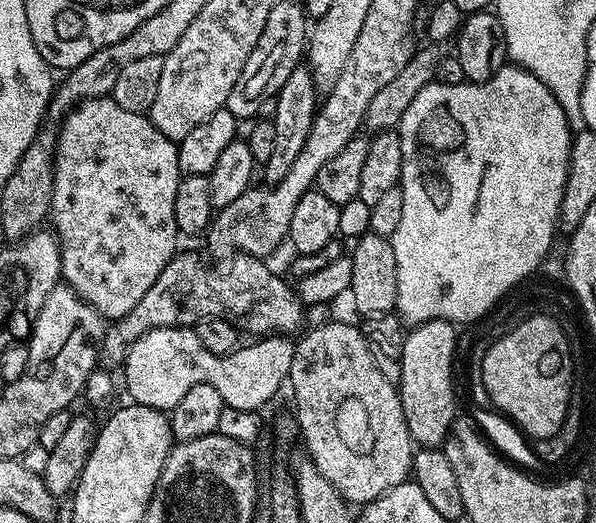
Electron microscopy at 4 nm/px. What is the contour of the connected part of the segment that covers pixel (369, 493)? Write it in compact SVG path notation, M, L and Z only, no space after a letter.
M325 322L312 326L303 340L295 343L289 387L295 394L293 418L298 434L307 442L306 454L317 465L321 477L337 489L348 504L366 505L380 499L389 489L408 482L411 475L413 440L405 425L405 413L401 409L396 384L390 383L377 369L369 353L362 330L351 323Z

